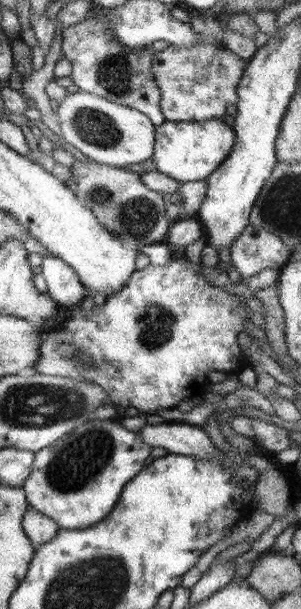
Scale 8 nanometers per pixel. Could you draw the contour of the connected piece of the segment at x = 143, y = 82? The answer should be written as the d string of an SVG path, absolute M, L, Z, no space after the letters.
M87 16L79 24L62 30L62 54L72 64L70 79L73 89L99 95L111 102L130 106L146 114L156 126L166 121L160 100L161 89L151 72L156 52L152 47L130 49L113 40L113 34L103 19Z

